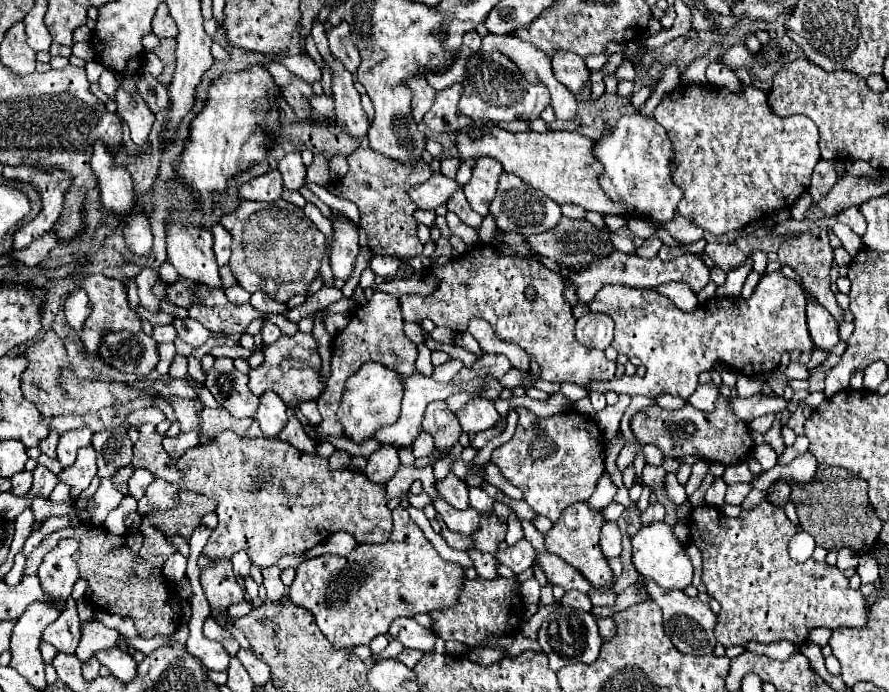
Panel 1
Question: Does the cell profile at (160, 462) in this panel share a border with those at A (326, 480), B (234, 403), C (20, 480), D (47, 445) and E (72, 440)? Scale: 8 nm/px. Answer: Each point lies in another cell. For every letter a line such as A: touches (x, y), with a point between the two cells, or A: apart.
A: touches (171, 481)
B: apart
C: apart
D: apart
E: apart

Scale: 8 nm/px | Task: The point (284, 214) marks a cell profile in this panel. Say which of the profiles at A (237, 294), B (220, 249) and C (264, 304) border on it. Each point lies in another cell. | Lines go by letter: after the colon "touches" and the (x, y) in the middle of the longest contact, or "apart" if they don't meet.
A: touches (244, 288)
B: touches (230, 241)
C: touches (269, 296)

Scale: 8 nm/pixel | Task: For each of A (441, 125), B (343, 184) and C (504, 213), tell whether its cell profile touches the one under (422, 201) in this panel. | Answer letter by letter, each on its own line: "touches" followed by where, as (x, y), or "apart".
A: apart
B: touches (416, 186)
C: apart

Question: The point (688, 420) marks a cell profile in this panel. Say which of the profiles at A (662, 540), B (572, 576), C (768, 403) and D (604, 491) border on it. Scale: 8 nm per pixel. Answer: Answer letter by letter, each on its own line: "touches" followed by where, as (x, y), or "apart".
A: apart
B: apart
C: touches (735, 414)
D: apart

